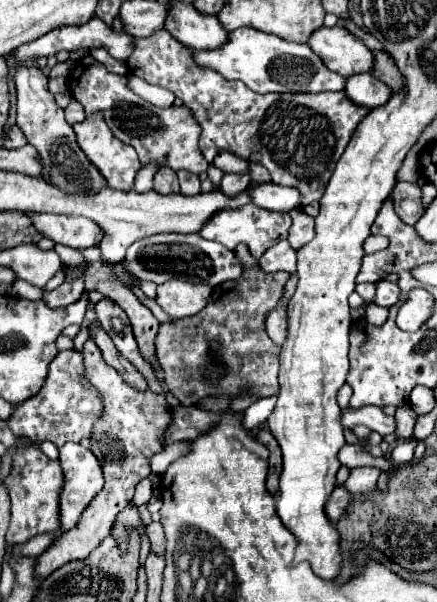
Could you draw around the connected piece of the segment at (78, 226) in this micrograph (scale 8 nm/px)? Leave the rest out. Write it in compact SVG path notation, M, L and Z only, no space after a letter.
M24 213L38 233L46 235L54 243L68 245L74 249L98 245L102 239L102 229L86 217L54 215L54 213Z

